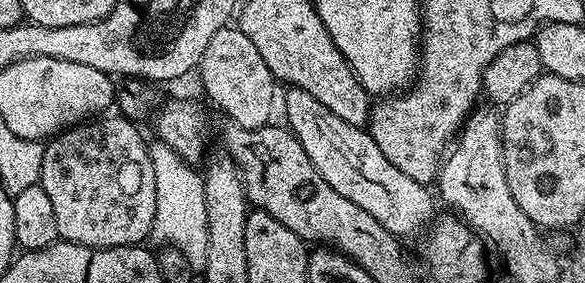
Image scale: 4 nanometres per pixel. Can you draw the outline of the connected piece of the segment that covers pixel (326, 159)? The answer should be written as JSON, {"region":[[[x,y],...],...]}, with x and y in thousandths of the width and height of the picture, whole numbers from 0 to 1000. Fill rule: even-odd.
{"region":[[[497,307],[487,325],[487,343],[485,332],[482,343],[487,438],[521,527],[532,580],[568,668],[585,696],[597,700],[605,724],[617,728],[632,767],[639,767],[668,830],[679,837],[704,830],[709,816],[723,820],[740,784],[733,664],[667,583],[624,452],[593,438],[521,318]]]}

